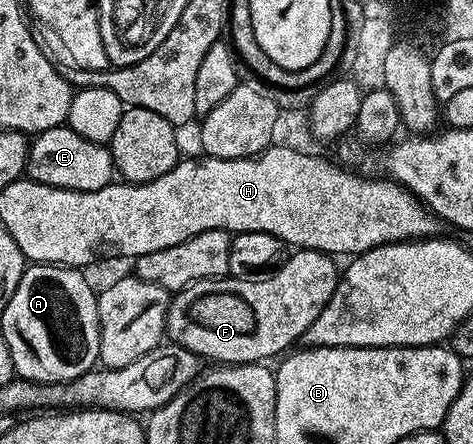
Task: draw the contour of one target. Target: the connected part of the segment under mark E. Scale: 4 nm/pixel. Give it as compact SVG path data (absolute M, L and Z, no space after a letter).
M68 124L59 127L51 127L47 131L36 134L29 143L29 163L27 166L28 180L47 183L51 187L63 187L75 191L99 191L99 187L107 187L114 184L115 170L113 156L109 153L108 144L83 139L75 130L70 129Z

